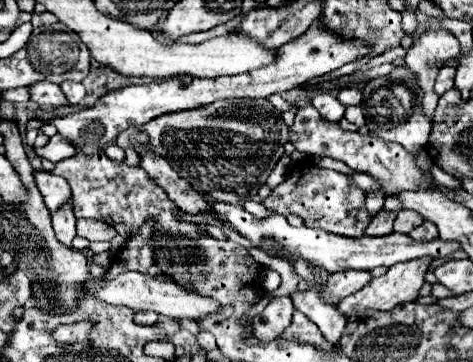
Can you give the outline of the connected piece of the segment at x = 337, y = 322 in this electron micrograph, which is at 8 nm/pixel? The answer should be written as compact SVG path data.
M317 284L313 290L293 294L291 300L297 310L301 310L309 320L313 320L313 324L317 324L329 344L337 344L343 336L347 318L337 310L337 306L329 306L319 298L321 288L323 284Z

